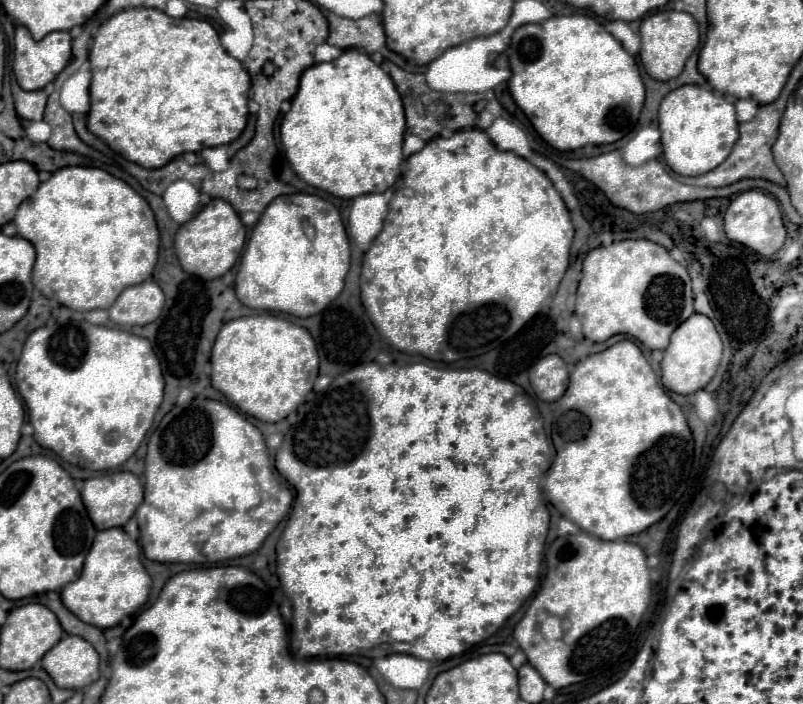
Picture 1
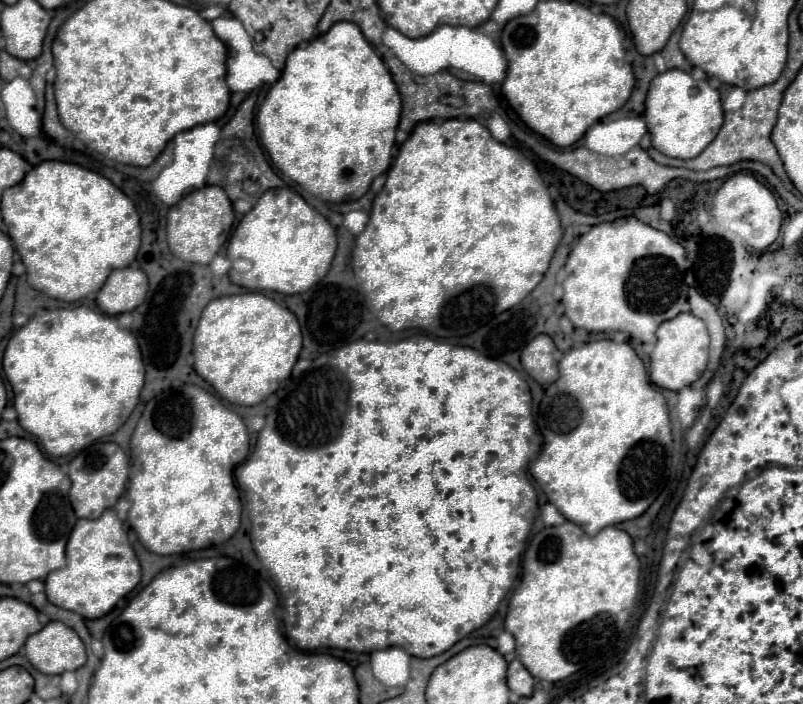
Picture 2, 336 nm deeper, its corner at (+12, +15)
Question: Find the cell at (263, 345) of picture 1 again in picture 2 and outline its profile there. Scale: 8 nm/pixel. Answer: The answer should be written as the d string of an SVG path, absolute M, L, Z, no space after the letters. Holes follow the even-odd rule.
M260 292L222 296L222 298L212 300L202 310L202 316L194 334L194 370L226 402L240 404L240 406L256 406L262 400L266 400L270 394L274 394L280 382L284 382L290 376L298 360L300 348L302 348L300 324L288 308L278 306L272 298Z

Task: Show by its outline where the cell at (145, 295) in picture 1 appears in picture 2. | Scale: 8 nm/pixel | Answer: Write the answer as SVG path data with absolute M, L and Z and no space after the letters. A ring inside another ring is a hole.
M140 268L114 270L102 290L98 292L96 304L108 316L118 316L122 312L132 312L142 304L148 292L146 274Z

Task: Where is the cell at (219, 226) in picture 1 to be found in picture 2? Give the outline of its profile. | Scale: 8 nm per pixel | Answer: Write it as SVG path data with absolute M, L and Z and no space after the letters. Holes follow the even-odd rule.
M204 186L200 190L192 190L186 194L174 208L168 212L168 246L170 252L192 264L210 264L216 252L230 238L234 226L234 210L226 192L220 186Z

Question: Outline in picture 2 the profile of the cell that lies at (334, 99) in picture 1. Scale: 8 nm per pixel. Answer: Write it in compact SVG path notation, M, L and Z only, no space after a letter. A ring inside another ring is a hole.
M336 22L326 34L290 52L282 76L258 108L256 126L264 148L282 174L322 200L348 202L362 198L372 180L390 168L401 108L401 96L390 72L360 28L352 22Z

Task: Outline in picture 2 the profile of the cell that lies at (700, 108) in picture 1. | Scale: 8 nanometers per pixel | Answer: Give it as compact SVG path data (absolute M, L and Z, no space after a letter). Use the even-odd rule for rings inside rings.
M666 70L650 82L646 96L644 120L648 124L648 134L652 146L670 158L696 158L718 134L724 122L724 110L718 90L708 82L694 80L684 70Z

